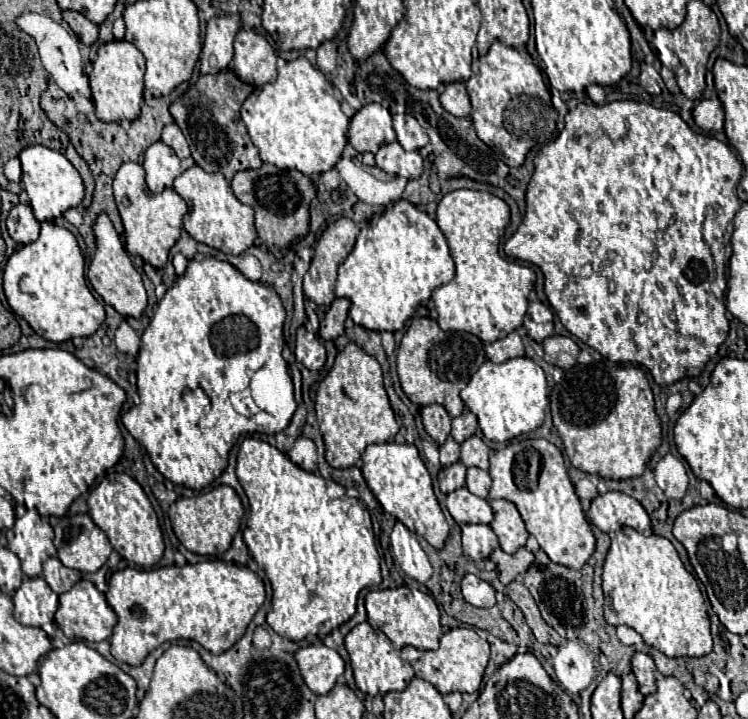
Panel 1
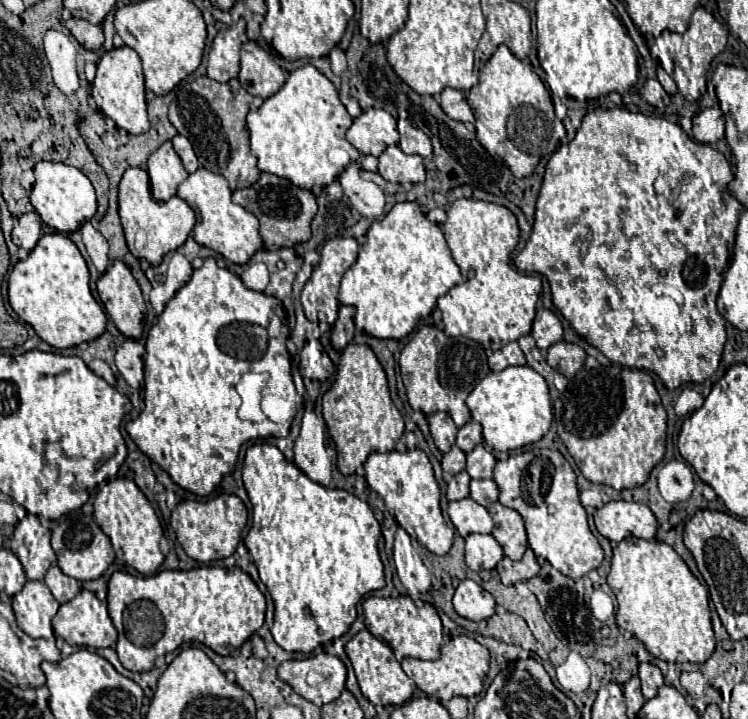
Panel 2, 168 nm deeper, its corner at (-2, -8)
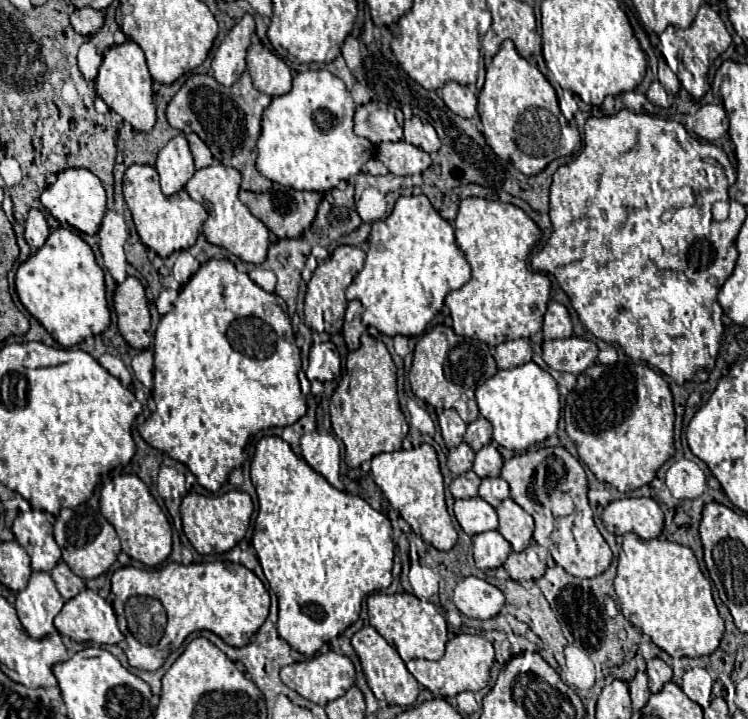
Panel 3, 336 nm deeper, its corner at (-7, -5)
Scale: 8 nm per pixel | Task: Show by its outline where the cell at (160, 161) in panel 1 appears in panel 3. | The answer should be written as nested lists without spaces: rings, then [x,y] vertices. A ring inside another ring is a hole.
[[[184,134],[174,136],[156,158],[156,170],[160,174],[160,186],[166,196],[172,196],[184,188],[194,174],[194,162]]]

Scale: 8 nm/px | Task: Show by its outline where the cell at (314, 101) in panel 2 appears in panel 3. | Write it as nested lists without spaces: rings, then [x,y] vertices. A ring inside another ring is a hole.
[[[330,70],[298,72],[292,90],[272,98],[262,114],[256,168],[272,182],[294,190],[328,192],[336,188],[340,180],[362,172],[364,164],[376,154],[374,144],[354,134],[354,112],[356,104],[350,92]]]

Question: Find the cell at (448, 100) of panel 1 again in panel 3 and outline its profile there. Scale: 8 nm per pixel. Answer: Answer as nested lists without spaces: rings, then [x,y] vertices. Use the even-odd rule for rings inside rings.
[[[458,82],[444,84],[442,100],[454,114],[462,118],[472,118],[476,114],[476,94],[472,94],[466,86],[460,86]]]

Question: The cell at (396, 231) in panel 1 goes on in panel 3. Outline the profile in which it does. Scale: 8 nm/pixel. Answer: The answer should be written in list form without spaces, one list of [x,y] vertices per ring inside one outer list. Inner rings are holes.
[[[424,194],[400,196],[392,214],[386,220],[376,220],[368,238],[368,252],[364,268],[354,276],[346,288],[348,300],[360,300],[364,306],[362,322],[378,328],[386,336],[420,336],[428,322],[440,312],[448,292],[462,288],[470,280],[470,264],[456,246],[454,228],[450,222],[440,218]]]

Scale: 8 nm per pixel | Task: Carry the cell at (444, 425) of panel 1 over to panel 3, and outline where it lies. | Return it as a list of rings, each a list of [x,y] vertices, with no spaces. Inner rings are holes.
[[[444,410],[438,416],[438,424],[442,428],[442,438],[448,446],[448,450],[454,450],[462,442],[462,436],[466,432],[466,424],[462,422],[462,418],[458,416],[456,410]]]

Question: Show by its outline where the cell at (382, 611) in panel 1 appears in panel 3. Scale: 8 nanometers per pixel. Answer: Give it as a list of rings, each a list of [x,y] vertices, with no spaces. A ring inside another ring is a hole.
[[[372,594],[368,596],[368,614],[370,626],[378,630],[394,648],[398,650],[404,662],[412,658],[426,658],[426,660],[440,660],[444,656],[444,646],[449,640],[447,621],[440,614],[439,609],[427,600],[418,600],[412,594]]]

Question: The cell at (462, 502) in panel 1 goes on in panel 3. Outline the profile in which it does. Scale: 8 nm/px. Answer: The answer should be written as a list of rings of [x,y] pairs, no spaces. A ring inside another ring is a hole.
[[[474,496],[468,500],[456,500],[454,516],[468,536],[476,536],[480,532],[498,528],[498,516],[494,508],[480,496]]]

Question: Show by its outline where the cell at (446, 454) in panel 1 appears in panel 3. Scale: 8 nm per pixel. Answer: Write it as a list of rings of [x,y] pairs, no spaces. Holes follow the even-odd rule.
[[[462,442],[456,450],[448,454],[448,468],[452,474],[466,474],[472,468],[472,462],[474,462],[474,452],[466,442]]]

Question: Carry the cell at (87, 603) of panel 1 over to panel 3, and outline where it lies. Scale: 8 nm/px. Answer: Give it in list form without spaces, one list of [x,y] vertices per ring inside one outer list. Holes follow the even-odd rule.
[[[88,588],[64,604],[54,618],[54,626],[74,642],[118,644],[124,638],[116,624],[112,604]]]

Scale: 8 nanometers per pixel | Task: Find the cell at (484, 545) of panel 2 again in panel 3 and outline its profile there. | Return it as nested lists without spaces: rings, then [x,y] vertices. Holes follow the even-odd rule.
[[[482,532],[472,538],[472,552],[474,562],[480,570],[500,568],[508,554],[512,552],[512,546],[500,538],[500,532]]]

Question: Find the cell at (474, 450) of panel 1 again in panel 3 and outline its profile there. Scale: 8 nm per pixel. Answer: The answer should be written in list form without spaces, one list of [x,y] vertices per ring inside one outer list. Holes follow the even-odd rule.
[[[494,444],[484,446],[482,450],[476,452],[476,460],[474,460],[474,472],[480,478],[492,478],[492,476],[500,476],[500,468],[502,468],[502,456],[496,450]]]

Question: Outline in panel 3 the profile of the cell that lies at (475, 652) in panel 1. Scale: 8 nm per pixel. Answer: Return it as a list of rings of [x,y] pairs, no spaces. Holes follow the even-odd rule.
[[[460,634],[454,636],[446,644],[446,654],[444,658],[430,662],[430,660],[410,660],[406,666],[410,674],[424,686],[428,688],[434,696],[456,696],[464,690],[476,692],[482,690],[488,680],[490,680],[490,668],[494,662],[494,648],[492,642],[488,642],[484,636],[472,636],[472,634]]]

